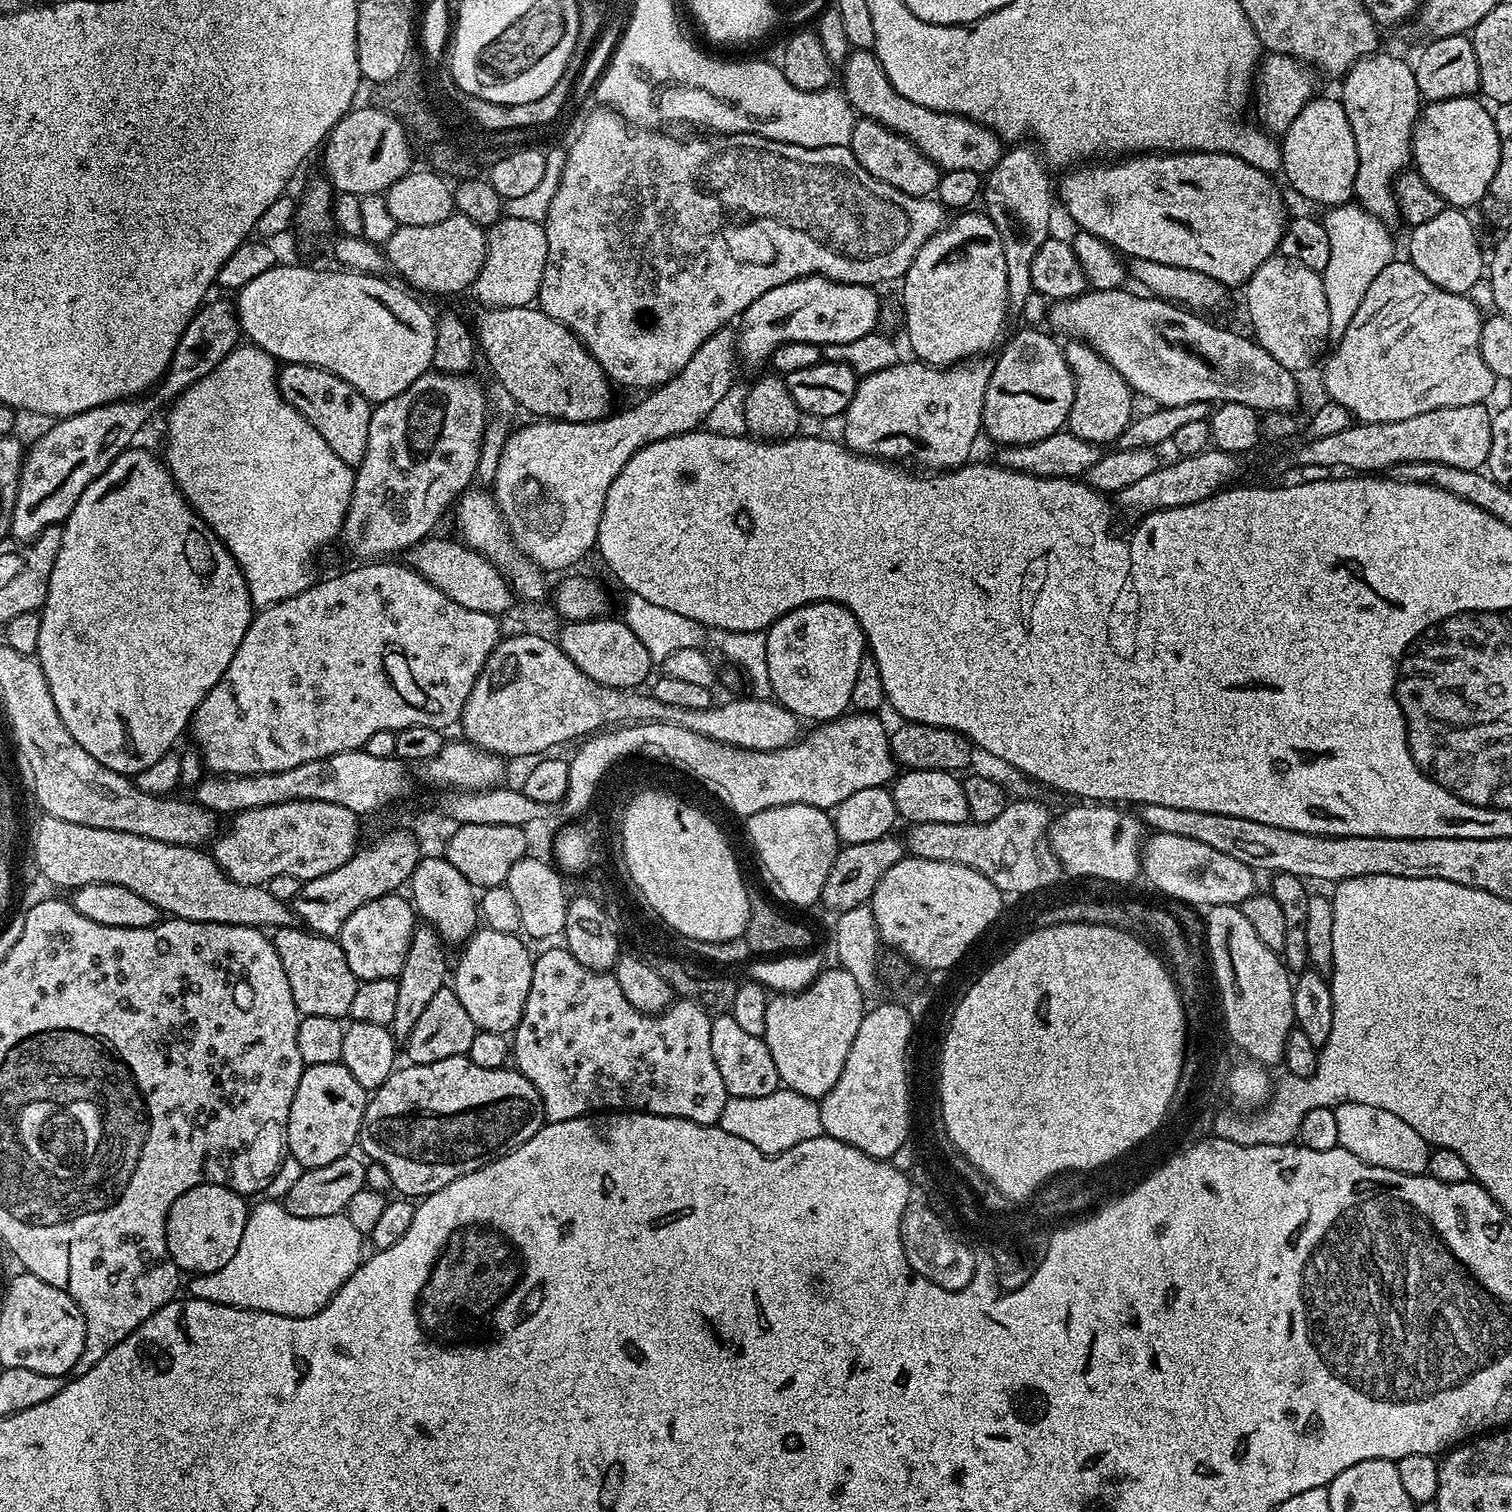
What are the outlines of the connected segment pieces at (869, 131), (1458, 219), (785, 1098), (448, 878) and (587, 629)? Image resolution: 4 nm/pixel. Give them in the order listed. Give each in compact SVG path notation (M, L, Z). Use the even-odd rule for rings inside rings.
M857 119L848 147L854 158L858 158L862 170L874 174L878 182L886 182L886 186L894 186L911 196L932 196L935 193L942 175L940 167L925 158L908 139L891 132L886 126L873 120Z
M1446 206L1431 222L1422 222L1422 226L1410 232L1407 259L1422 270L1434 286L1447 292L1471 293L1471 288L1486 276L1486 252L1480 249L1476 228L1468 215L1467 211Z
M783 1086L777 1088L774 1094L766 1094L762 1098L729 1096L726 1106L722 1106L722 1118L718 1127L726 1130L726 1134L734 1134L734 1138L743 1138L745 1142L750 1142L750 1146L754 1146L754 1150L767 1156L782 1154L786 1150L798 1146L798 1142L810 1142L810 1138L818 1138L824 1130L819 1103Z
M425 855L414 866L414 874L410 881L412 888L411 903L418 913L419 919L427 927L435 928L440 934L445 945L463 945L468 937L478 928L478 896L474 891L471 882L462 878L461 872L450 866L443 855Z
M606 619L574 620L565 623L565 628L561 630L560 636L558 635L560 649L566 654L566 658L570 658L570 662L574 662L574 666L578 666L578 670L582 670L582 674L594 678L594 682L607 688L639 689L643 685L640 683L653 675L654 661L650 658L646 646L642 646L638 634L634 634L634 630L630 630L630 626L626 626L623 619Z

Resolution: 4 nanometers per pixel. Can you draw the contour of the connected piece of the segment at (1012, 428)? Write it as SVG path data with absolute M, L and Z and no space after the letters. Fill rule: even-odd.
M1024 328L1014 333L1008 345L1002 348L999 349L1000 357L995 357L990 382L986 386L983 431L990 439L997 440L1000 446L1033 444L1042 438L1050 438L1050 434L1061 431L1067 425L1076 389L1076 380L1064 357L1061 341L1056 341L1054 337L1036 328Z

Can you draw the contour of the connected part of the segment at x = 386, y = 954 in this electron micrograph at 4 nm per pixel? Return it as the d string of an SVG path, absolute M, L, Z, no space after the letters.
M393 894L366 902L346 918L339 934L339 942L354 970L357 981L374 978L395 978L400 975L406 950L410 950L412 931L418 927L418 916L413 905L403 895Z

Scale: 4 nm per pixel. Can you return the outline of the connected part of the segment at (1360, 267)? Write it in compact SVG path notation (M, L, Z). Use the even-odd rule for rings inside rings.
M1347 204L1329 207L1323 215L1322 223L1330 241L1330 257L1326 270L1322 273L1328 303L1329 334L1331 343L1342 339L1351 318L1357 313L1370 283L1395 259L1394 242L1385 221L1371 215L1360 205Z

